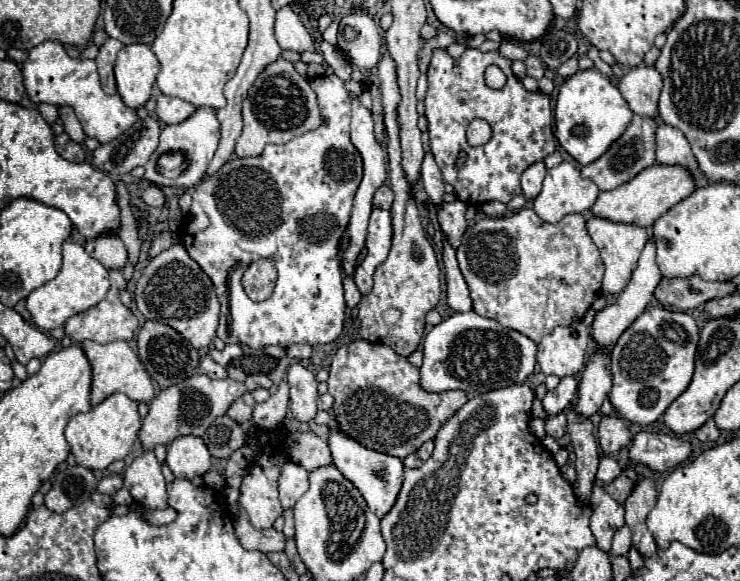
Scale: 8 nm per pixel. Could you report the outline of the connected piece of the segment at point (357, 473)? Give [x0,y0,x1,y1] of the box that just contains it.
[327,419,403,517]

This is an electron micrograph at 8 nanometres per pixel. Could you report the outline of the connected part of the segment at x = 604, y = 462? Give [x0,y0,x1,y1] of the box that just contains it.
[597,457,621,483]

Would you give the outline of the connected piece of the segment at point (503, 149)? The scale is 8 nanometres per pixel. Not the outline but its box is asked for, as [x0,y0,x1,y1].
[425,49,555,205]

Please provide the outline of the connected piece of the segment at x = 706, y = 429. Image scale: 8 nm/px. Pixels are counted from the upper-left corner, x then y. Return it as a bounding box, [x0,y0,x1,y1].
[695,419,721,441]

